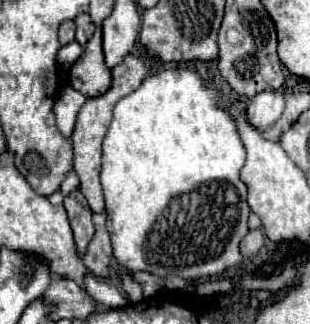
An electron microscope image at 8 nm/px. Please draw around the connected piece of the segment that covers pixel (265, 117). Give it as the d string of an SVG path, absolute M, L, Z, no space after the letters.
M263 90L257 96L253 96L249 100L249 108L247 108L247 118L249 122L257 128L257 130L265 130L269 128L275 120L281 118L285 108L285 98L281 92L275 90Z

